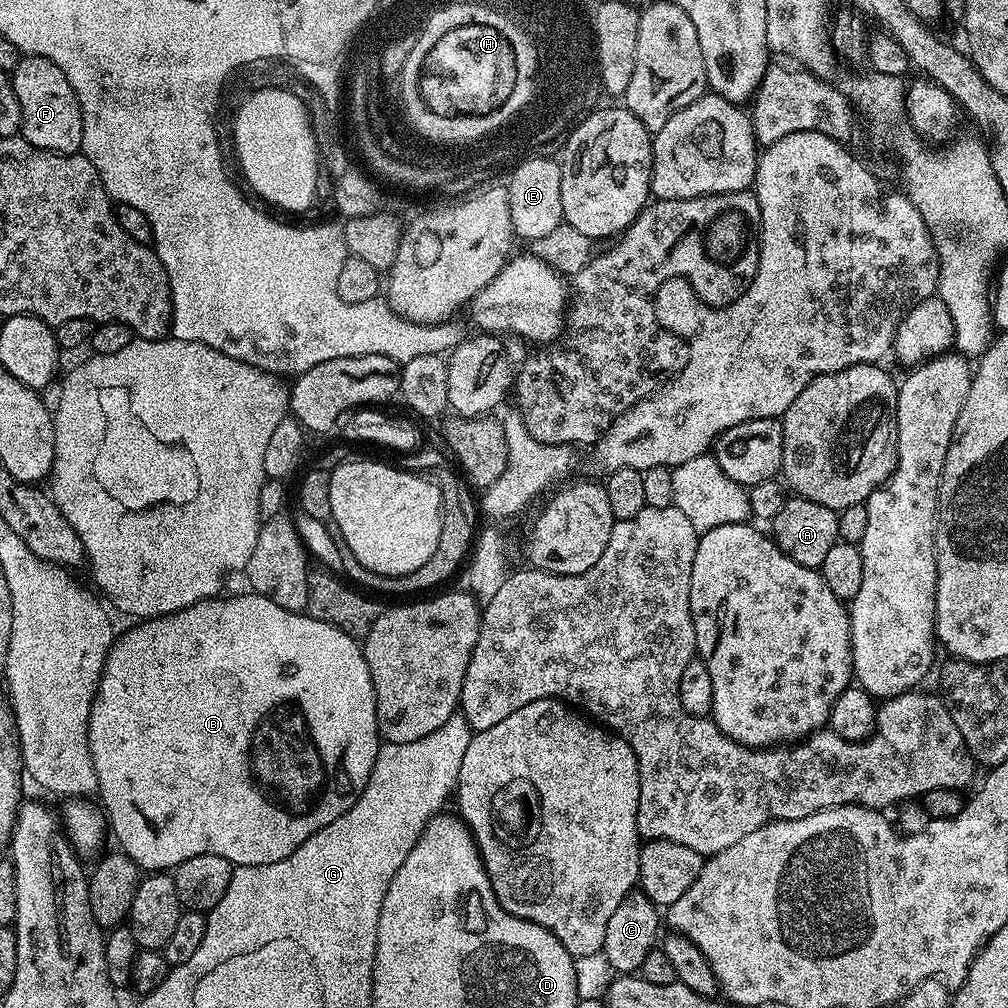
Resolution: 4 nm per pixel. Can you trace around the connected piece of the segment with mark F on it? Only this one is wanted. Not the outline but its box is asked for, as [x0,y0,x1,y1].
[10,56,82,154]

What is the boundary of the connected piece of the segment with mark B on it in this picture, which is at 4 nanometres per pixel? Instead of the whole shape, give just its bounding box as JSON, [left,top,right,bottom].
[88,595,382,873]

